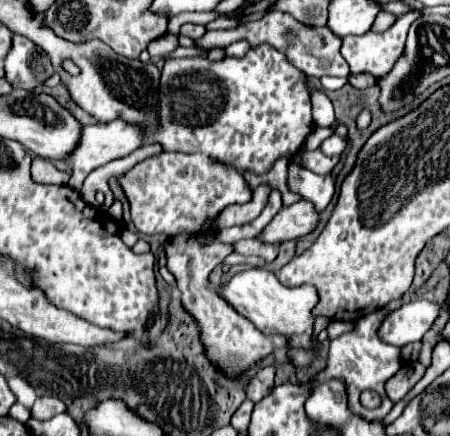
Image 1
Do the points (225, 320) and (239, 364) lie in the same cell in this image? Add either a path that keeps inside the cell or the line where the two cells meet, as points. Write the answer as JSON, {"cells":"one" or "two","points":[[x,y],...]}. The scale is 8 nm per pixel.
{"cells":"one","points":[[231,360]]}

